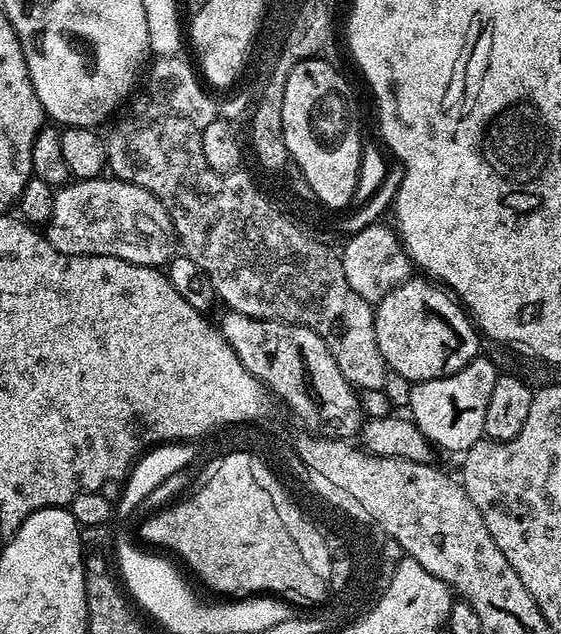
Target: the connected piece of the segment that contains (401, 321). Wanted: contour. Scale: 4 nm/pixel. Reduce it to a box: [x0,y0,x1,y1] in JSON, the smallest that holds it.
[373,278,479,382]

